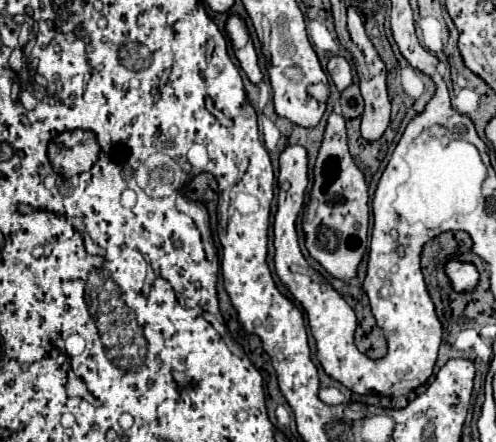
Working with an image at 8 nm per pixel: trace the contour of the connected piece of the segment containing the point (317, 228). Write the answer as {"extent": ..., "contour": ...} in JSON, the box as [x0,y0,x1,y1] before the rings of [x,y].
{"extent":[303,114,369,278],"contour":[[[331,114],[325,138],[313,168],[313,190],[303,214],[305,246],[309,254],[335,278],[355,278],[369,250],[369,188],[363,172],[347,148],[347,126],[343,116]]]}

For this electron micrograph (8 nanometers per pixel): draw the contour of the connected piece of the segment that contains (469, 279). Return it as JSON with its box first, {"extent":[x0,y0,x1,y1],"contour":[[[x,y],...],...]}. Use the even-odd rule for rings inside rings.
{"extent":[445,254,479,294],"contour":[[[451,254],[445,264],[445,274],[449,278],[449,284],[459,294],[469,294],[479,284],[479,270],[473,262],[459,260],[457,254]]]}

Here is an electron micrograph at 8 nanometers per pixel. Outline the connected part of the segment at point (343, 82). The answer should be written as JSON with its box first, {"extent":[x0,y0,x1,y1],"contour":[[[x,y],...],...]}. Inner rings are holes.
{"extent":[327,56,353,90],"contour":[[[333,56],[329,60],[329,64],[327,64],[327,72],[329,72],[329,76],[333,78],[333,82],[335,82],[335,86],[339,90],[345,90],[353,82],[351,66],[349,66],[349,62],[343,56]]]}

